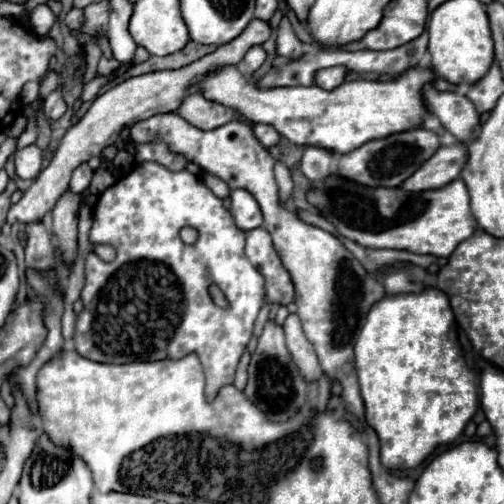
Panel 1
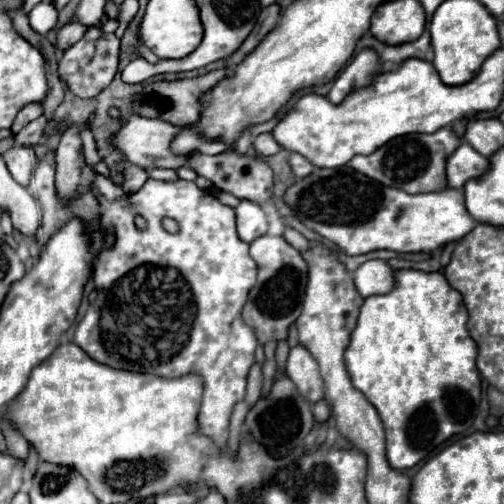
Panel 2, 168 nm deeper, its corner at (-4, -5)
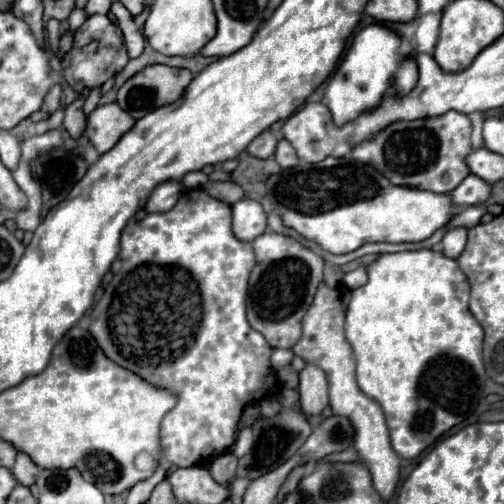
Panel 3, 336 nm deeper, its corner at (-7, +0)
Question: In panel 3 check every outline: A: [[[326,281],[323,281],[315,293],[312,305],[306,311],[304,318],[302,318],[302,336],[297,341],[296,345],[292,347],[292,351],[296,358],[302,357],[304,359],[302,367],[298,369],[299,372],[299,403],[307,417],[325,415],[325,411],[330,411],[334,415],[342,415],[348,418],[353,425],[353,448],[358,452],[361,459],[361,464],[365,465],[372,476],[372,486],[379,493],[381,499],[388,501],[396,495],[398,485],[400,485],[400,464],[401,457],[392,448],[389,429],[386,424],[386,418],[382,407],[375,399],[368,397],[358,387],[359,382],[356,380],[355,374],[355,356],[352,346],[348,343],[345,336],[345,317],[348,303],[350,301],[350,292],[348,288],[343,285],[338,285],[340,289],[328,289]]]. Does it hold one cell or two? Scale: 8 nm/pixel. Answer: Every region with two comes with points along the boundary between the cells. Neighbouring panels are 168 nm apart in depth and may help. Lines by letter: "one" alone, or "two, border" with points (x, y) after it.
A: two, border (304, 364), (307, 362), (314, 363), (325, 374), (328, 390), (328, 408)

